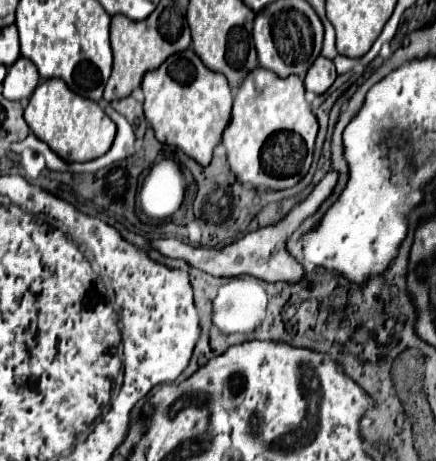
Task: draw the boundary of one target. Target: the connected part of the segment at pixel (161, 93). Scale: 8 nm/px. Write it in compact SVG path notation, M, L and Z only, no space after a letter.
M185 49L181 53L171 55L159 69L145 73L143 77L143 93L145 93L145 117L151 123L157 141L179 147L185 155L195 159L201 165L209 165L213 157L215 145L221 141L221 135L229 123L231 117L231 103L233 95L229 89L229 83L225 75L217 75L215 71L209 71L201 59L197 59L197 53L193 49Z

